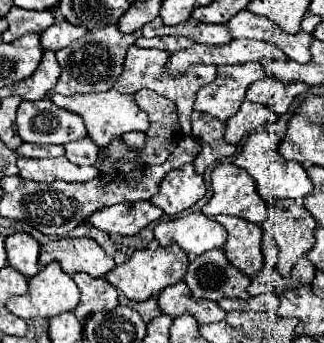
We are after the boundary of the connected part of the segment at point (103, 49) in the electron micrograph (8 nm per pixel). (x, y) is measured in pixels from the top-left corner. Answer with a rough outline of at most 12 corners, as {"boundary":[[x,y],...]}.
{"boundary":[[93,29],[57,51],[49,95],[113,89],[141,31]]}

